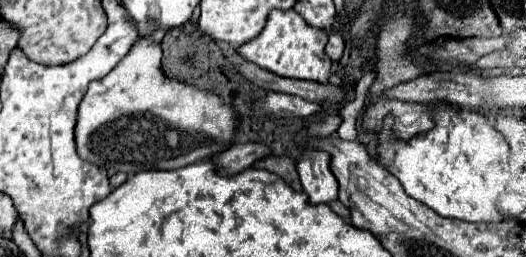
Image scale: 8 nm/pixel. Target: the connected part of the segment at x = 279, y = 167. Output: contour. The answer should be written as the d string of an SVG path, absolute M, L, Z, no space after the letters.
M267 156L263 160L259 160L255 164L255 168L265 168L269 172L275 172L277 176L281 176L293 190L301 190L301 182L299 182L299 174L297 174L297 166L295 160L287 158L287 156Z

